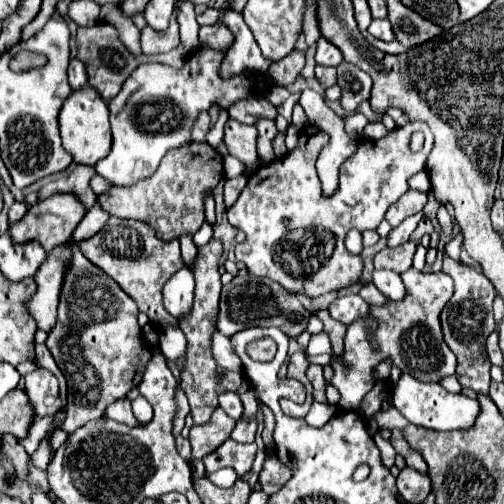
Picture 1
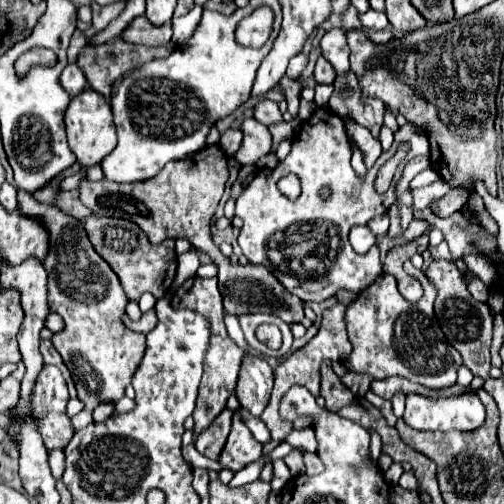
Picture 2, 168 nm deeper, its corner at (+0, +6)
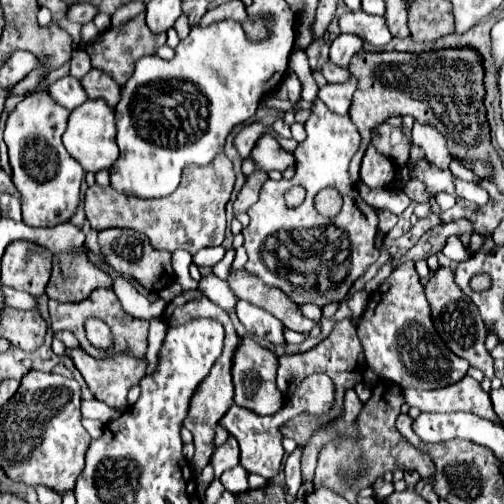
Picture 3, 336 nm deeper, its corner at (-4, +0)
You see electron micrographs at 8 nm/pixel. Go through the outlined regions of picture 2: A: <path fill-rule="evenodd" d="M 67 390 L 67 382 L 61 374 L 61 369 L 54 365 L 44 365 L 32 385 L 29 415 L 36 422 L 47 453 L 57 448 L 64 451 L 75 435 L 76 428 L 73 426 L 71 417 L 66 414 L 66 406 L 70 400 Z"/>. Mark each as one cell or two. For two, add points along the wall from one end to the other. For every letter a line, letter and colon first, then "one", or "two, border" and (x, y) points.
A: one

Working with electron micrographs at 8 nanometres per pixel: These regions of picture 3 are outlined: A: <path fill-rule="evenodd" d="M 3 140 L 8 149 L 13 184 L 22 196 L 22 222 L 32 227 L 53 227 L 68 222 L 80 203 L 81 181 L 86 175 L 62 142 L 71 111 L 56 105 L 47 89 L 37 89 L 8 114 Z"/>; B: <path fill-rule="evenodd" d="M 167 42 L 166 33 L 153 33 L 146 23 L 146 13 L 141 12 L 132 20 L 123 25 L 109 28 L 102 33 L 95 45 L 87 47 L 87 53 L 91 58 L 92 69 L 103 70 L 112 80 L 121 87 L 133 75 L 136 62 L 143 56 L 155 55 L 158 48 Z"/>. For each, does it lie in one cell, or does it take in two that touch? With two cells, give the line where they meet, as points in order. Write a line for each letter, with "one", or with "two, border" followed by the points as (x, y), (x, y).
A: one
B: one

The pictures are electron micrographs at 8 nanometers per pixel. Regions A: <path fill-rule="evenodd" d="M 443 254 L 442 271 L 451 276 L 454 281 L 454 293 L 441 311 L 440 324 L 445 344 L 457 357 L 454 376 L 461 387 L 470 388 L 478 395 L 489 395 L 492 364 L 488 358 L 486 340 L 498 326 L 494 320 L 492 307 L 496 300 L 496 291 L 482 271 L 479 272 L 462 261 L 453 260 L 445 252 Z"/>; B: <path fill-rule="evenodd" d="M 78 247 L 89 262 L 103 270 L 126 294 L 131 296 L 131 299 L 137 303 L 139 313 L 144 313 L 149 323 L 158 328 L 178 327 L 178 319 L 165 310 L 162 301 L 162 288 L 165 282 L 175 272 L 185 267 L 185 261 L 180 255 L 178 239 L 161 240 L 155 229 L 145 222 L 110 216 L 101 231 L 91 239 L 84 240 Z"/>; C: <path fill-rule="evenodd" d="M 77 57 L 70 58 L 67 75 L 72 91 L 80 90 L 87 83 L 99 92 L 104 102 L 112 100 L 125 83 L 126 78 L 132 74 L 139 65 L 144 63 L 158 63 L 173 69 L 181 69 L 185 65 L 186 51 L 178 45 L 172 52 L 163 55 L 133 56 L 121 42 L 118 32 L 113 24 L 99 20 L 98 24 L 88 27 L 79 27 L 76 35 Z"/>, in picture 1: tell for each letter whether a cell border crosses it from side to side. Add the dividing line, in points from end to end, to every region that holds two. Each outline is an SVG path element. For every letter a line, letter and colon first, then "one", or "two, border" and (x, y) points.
A: one
B: one
C: two, border (77, 57), (84, 63), (88, 82)

